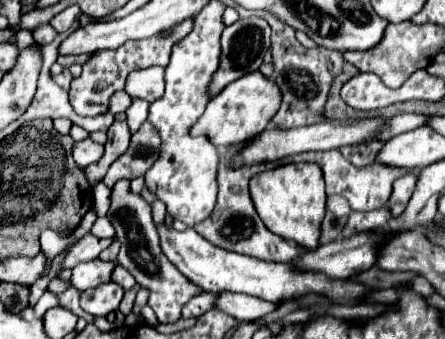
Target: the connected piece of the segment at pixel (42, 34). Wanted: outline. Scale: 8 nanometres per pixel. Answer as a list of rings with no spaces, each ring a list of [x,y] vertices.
[[[44,24],[44,26],[38,26],[34,32],[32,32],[32,36],[34,36],[34,40],[36,40],[36,44],[48,44],[48,42],[52,42],[58,34],[54,32],[54,28],[50,26],[50,24]]]

